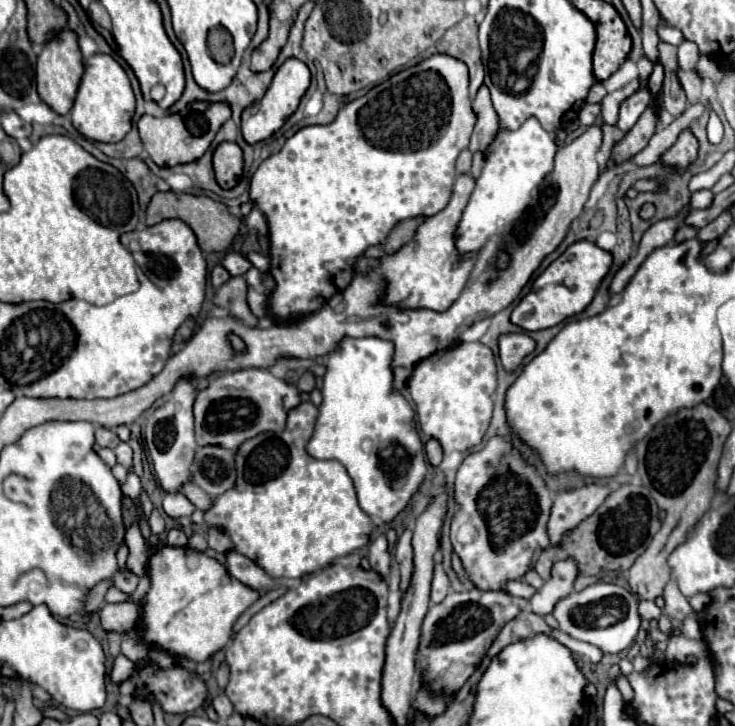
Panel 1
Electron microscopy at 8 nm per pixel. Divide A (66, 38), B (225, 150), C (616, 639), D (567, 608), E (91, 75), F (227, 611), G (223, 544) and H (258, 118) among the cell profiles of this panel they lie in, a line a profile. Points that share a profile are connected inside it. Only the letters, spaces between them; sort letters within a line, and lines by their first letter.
A
B
C D
E
F
G
H

